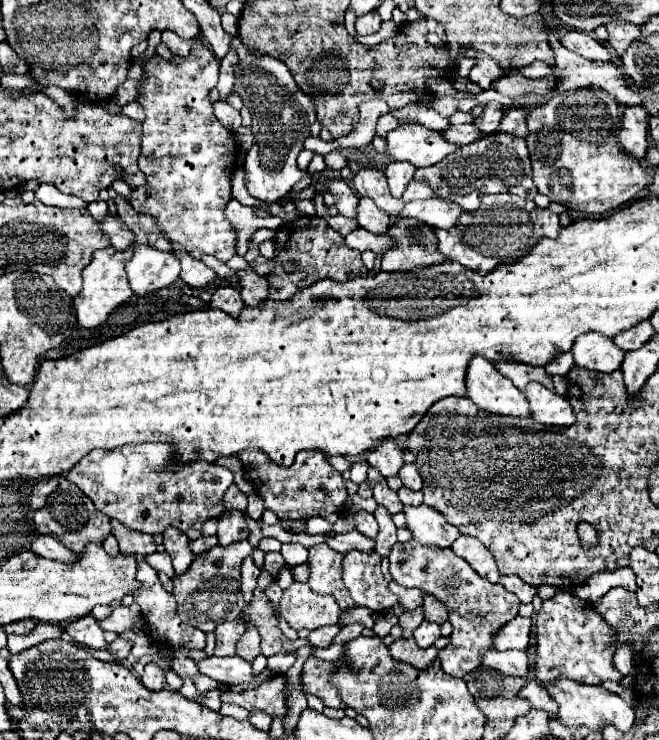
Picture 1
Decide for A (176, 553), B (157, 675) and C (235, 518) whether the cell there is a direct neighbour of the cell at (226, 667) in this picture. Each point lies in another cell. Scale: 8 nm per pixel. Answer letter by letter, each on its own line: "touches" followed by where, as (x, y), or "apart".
A: apart
B: apart
C: apart

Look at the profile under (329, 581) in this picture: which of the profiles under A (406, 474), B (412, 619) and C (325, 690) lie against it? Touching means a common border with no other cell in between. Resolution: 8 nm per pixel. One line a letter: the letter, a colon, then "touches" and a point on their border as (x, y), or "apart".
A: apart
B: apart
C: apart

